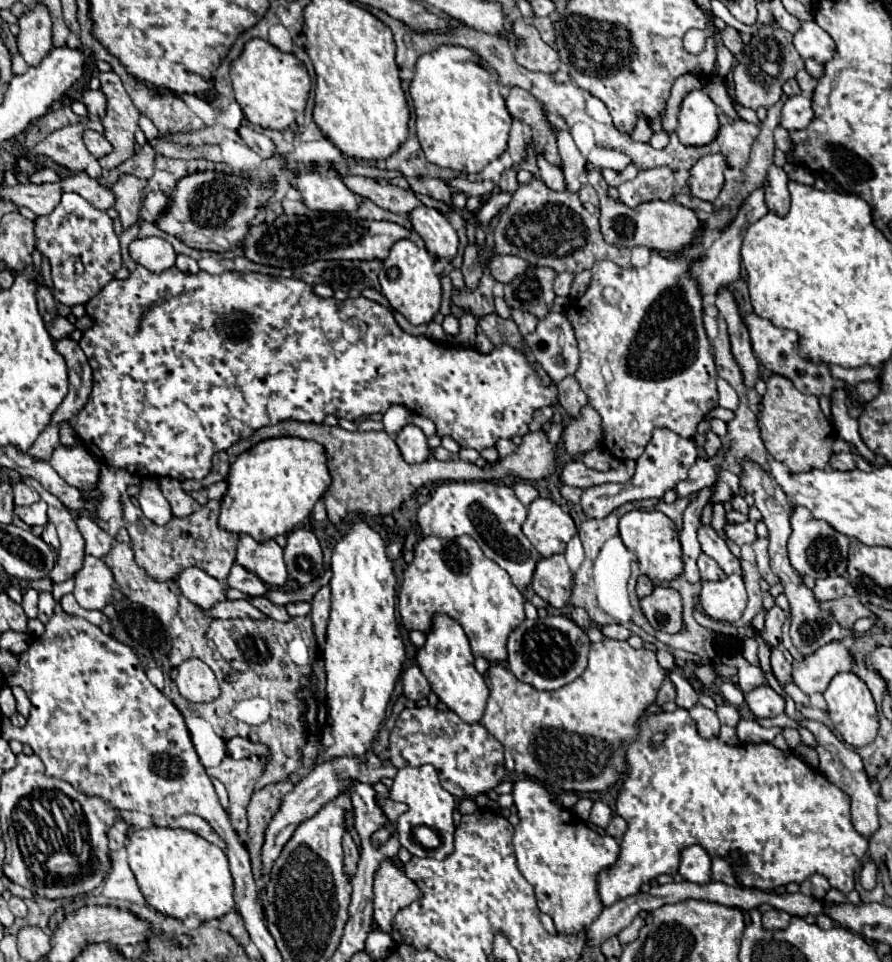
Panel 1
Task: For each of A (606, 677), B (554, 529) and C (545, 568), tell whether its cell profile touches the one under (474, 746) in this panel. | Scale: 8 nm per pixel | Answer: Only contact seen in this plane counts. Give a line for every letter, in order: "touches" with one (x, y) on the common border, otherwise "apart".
A: touches (499, 742)
B: apart
C: apart

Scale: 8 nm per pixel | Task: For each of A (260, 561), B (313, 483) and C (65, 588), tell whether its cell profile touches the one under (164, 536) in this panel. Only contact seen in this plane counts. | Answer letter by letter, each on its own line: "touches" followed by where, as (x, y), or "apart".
A: touches (235, 549)
B: touches (219, 526)
C: apart

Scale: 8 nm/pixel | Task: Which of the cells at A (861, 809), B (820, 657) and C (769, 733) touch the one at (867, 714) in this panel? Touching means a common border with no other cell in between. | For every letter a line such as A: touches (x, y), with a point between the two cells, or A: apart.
A: touches (842, 739)
B: touches (833, 677)
C: apart

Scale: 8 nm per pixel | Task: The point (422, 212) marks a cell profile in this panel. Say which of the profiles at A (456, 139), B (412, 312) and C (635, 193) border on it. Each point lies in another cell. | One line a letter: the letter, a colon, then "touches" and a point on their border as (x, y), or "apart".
A: apart
B: touches (429, 253)
C: apart

